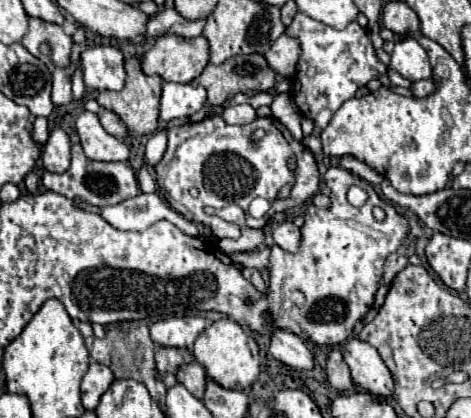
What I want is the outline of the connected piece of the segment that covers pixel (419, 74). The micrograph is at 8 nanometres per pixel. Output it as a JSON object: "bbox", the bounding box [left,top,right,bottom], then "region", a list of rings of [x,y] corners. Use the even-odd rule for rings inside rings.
{"bbox":[392,39,432,81],"region":[[[400,39],[392,51],[392,69],[396,69],[408,81],[420,81],[432,77],[432,67],[426,51],[418,45],[416,39]]]}

